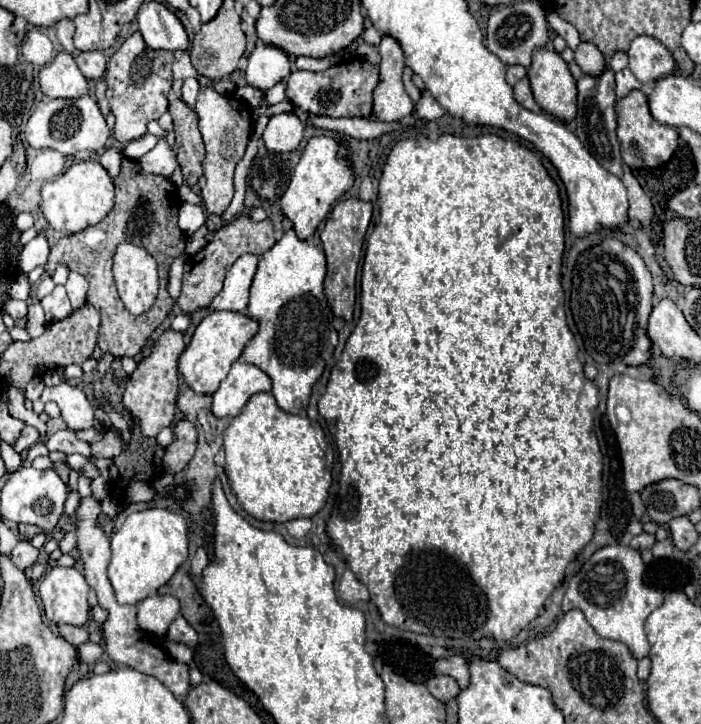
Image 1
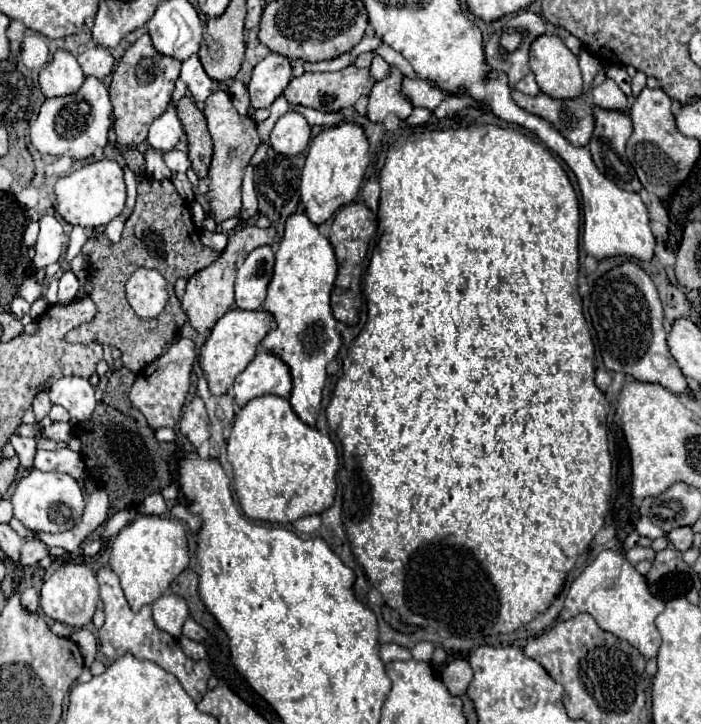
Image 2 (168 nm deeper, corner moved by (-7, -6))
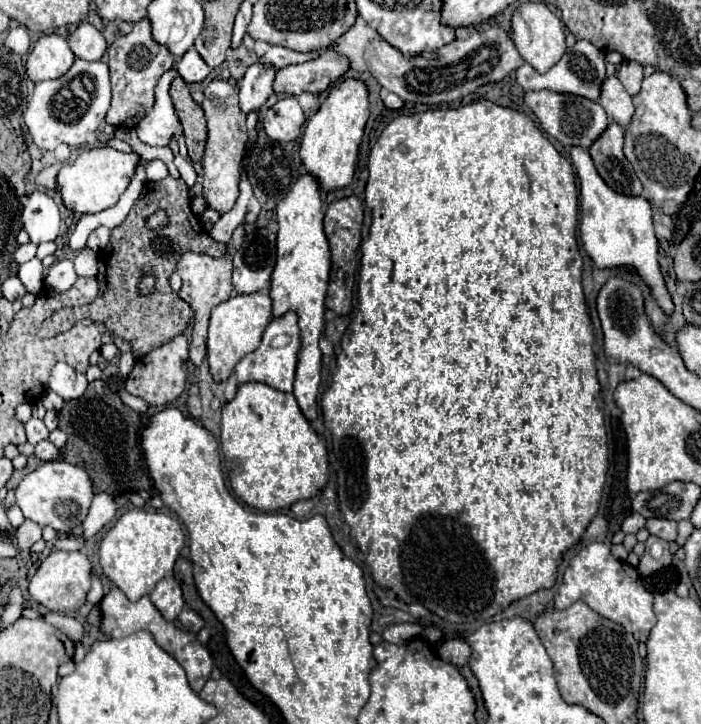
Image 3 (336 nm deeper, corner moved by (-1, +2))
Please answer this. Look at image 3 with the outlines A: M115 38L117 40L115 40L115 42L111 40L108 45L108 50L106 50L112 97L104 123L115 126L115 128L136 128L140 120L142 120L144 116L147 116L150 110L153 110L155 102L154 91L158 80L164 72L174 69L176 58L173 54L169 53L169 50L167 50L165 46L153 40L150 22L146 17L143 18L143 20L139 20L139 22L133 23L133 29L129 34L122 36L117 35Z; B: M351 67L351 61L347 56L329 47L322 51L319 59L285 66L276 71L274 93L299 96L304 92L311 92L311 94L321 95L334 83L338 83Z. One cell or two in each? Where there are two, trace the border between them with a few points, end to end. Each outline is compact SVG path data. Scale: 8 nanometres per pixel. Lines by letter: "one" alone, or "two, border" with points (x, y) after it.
A: one
B: one

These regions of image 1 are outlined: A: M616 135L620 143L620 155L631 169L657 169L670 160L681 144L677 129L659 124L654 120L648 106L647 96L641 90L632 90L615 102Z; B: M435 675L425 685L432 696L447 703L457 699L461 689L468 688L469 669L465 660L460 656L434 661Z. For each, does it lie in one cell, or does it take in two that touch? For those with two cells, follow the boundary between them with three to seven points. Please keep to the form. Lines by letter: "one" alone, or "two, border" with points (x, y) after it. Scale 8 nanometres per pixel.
A: one
B: two, border (435, 675), (449, 675), (461, 688)

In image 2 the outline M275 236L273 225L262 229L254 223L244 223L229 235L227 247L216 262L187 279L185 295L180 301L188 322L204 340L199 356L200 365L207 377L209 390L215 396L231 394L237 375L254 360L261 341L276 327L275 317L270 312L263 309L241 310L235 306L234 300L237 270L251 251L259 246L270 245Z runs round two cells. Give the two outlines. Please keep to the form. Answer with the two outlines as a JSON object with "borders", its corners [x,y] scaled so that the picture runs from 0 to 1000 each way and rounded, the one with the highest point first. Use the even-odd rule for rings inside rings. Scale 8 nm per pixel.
{"borders":[[[[348,308],[327,325],[324,341],[308,362],[278,376],[267,385],[264,407],[257,416],[264,435],[268,436],[268,445],[288,467],[297,465],[310,442],[327,427],[334,425],[334,388],[338,373],[345,367],[351,354],[369,340],[385,338],[392,326],[394,319],[389,311],[374,316],[362,308]]],[[[334,423],[310,442],[297,465],[290,467],[291,474],[284,492],[285,504],[295,521],[301,544],[307,547],[330,544],[335,522],[362,497],[372,471],[392,452],[392,438],[375,427],[344,428]]]]}

